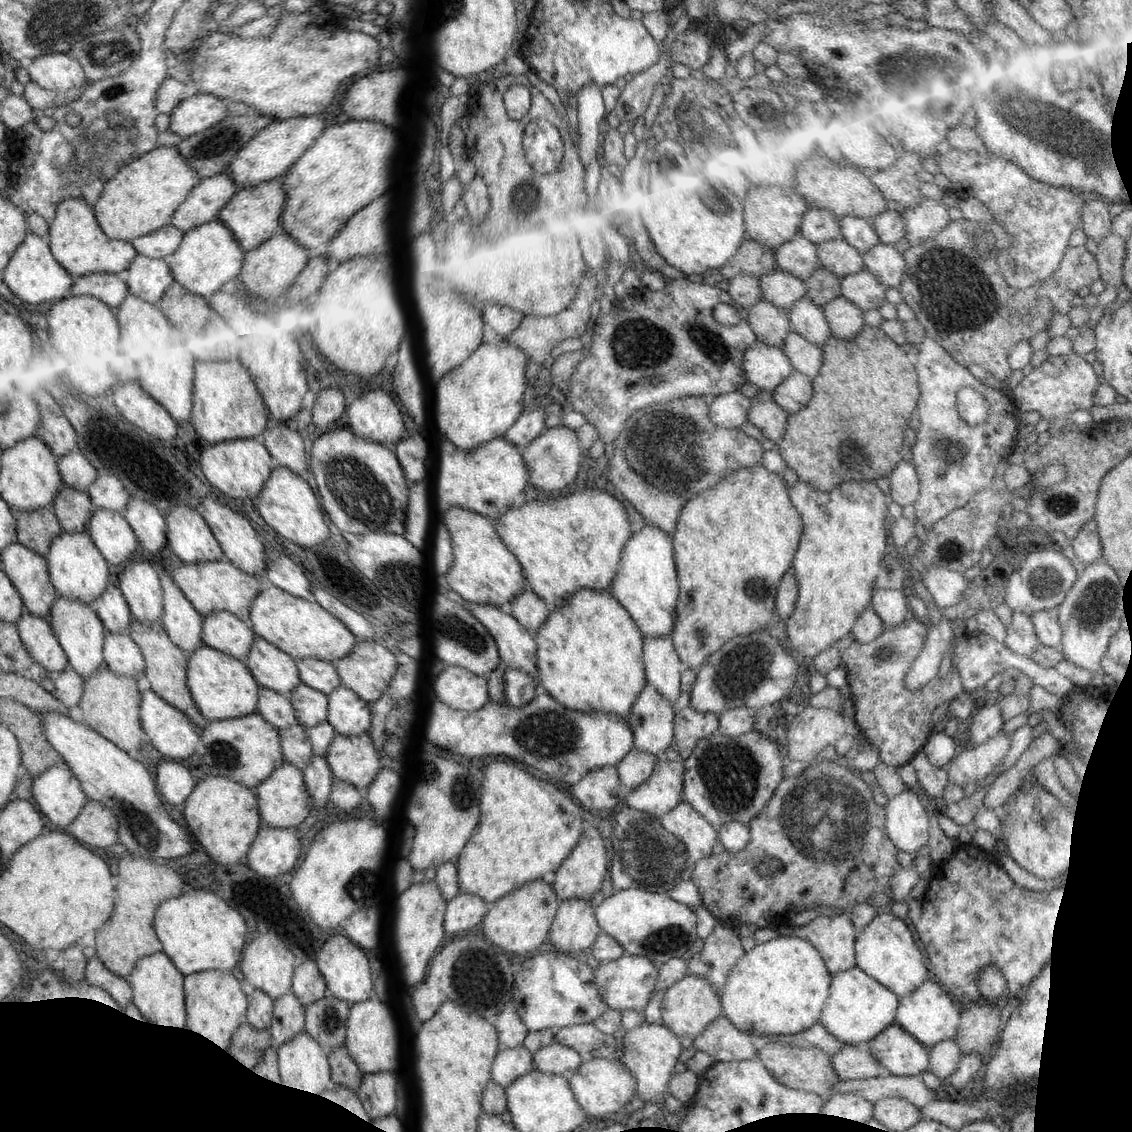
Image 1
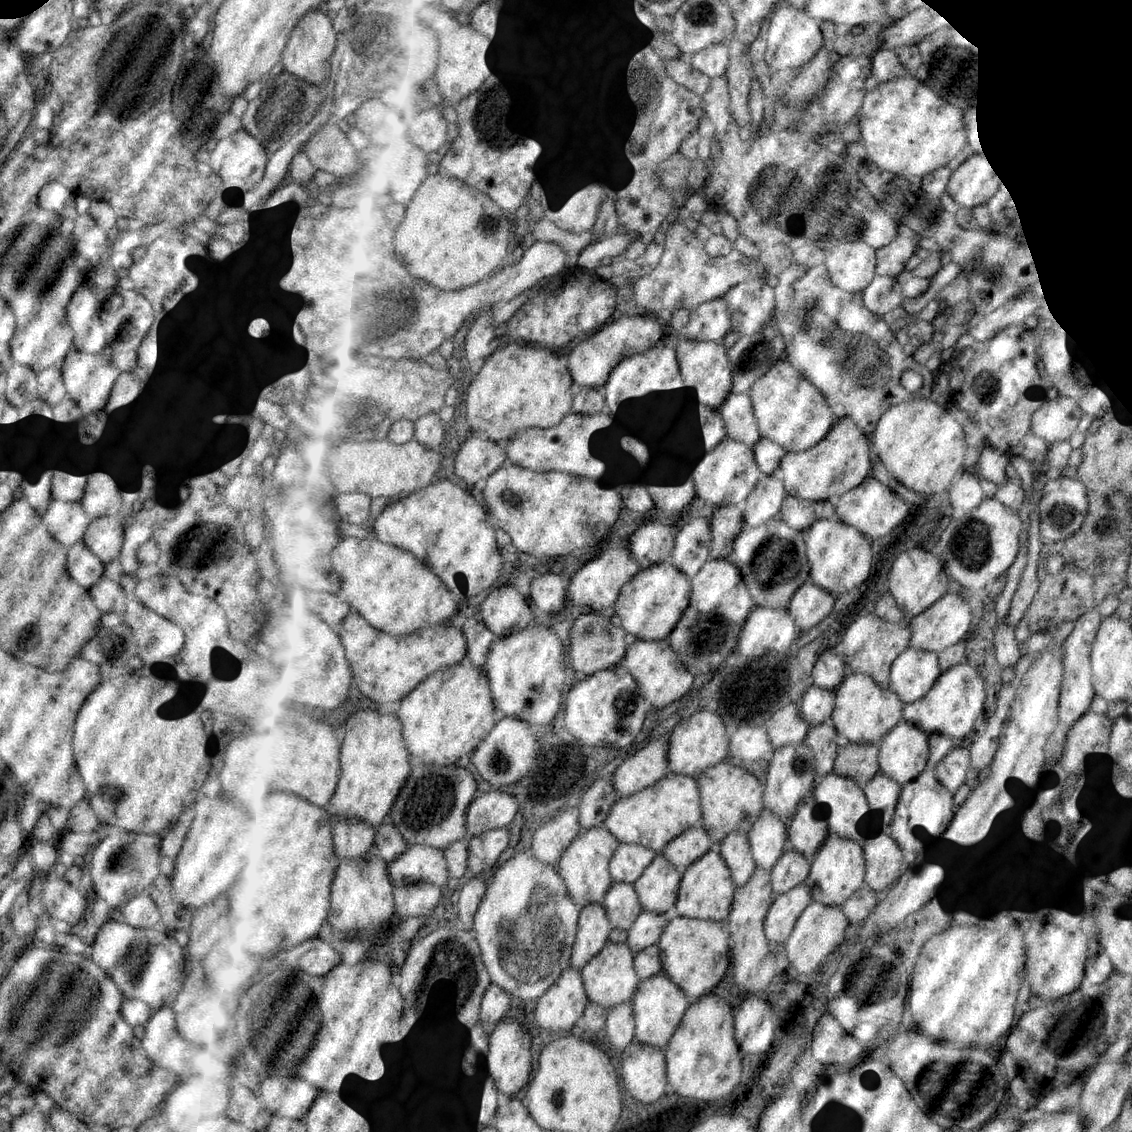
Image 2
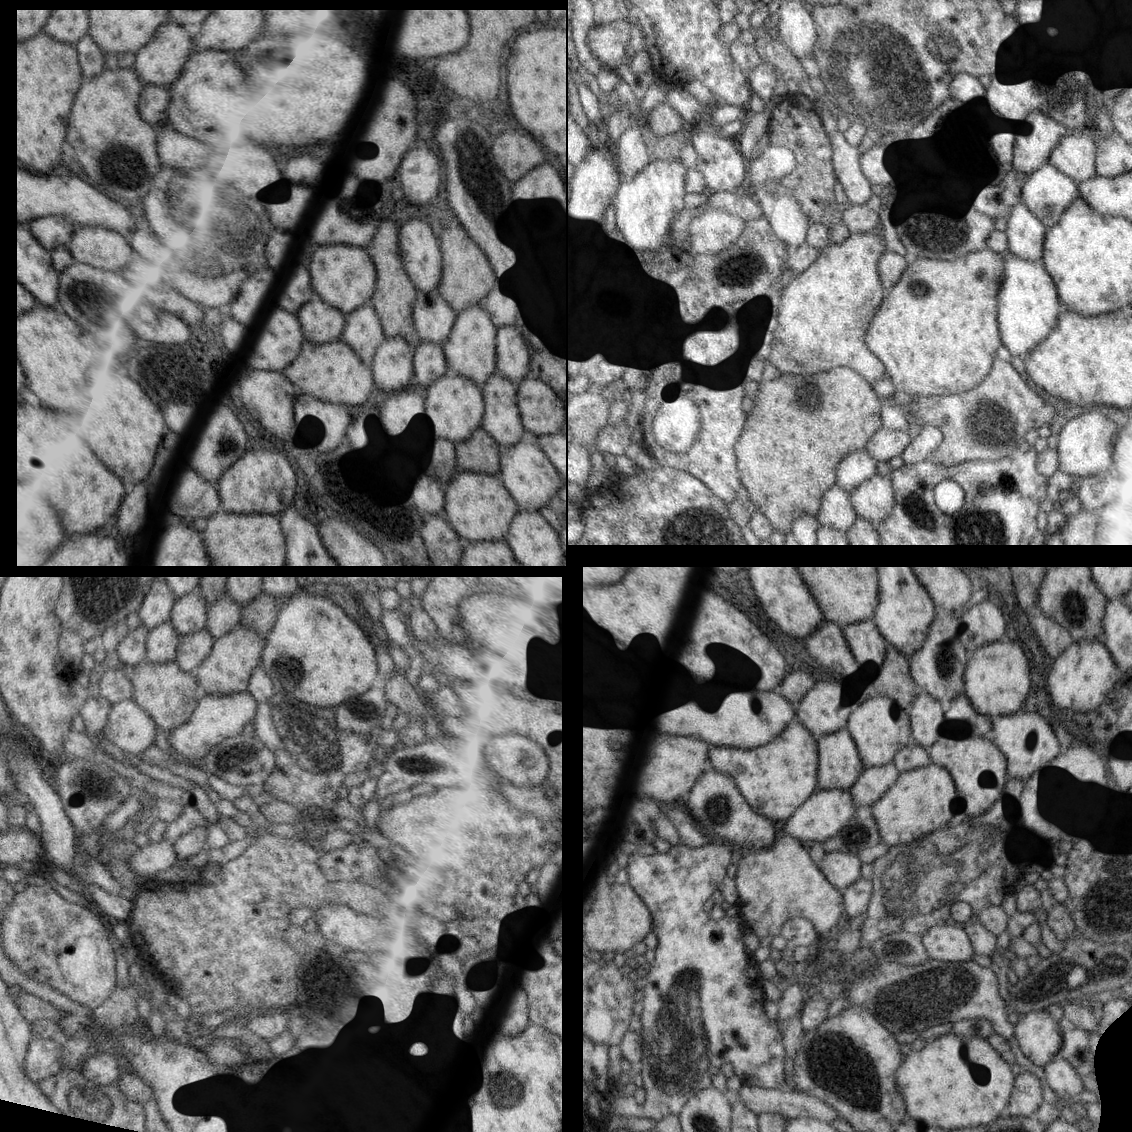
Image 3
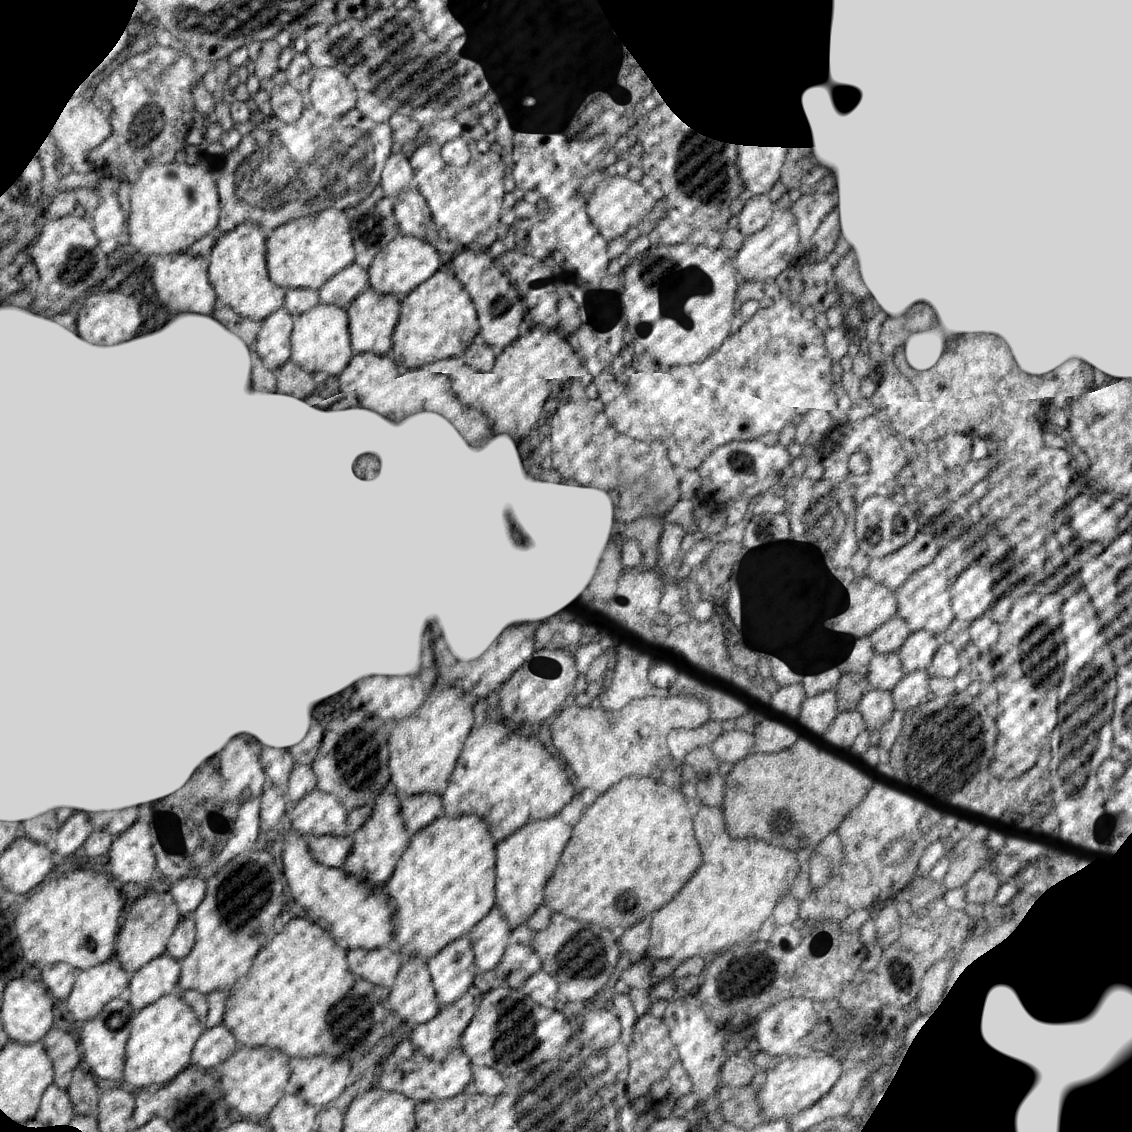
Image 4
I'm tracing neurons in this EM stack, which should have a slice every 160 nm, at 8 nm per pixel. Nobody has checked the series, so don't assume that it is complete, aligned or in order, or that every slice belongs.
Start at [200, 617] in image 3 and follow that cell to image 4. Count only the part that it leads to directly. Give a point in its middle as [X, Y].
[885, 671]

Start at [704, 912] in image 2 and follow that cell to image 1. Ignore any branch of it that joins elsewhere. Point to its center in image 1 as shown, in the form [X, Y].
[221, 683]

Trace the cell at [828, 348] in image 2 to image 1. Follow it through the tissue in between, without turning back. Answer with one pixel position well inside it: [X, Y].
[46, 168]

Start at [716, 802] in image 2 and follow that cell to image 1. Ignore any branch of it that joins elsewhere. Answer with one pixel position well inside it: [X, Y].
[226, 587]

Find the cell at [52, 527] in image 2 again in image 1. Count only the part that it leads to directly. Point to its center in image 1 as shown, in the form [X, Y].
[804, 354]

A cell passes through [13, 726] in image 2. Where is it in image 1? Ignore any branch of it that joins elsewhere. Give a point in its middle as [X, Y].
[843, 541]

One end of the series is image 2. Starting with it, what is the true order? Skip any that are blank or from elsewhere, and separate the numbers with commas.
2, 4, 3, 1

